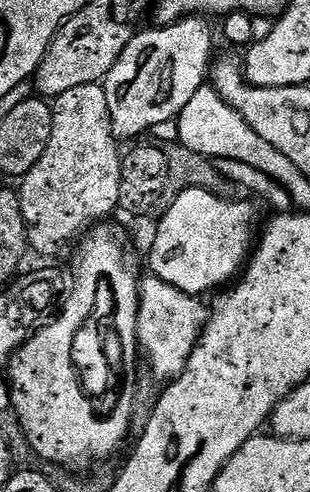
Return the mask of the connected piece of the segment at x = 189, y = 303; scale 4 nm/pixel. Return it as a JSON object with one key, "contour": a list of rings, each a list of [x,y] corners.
{"contour":[[[147,276],[139,283],[139,315],[137,316],[137,346],[143,349],[145,362],[164,380],[174,380],[185,368],[193,348],[203,333],[209,310],[198,297],[186,294],[165,280]]]}

